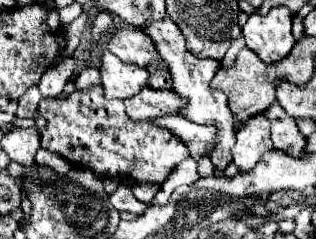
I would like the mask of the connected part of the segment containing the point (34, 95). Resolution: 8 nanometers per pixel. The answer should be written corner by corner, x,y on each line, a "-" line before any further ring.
32,85
32,87
30,87
30,89
20,97
16,117
36,117
40,99
42,99
42,93
40,93
38,85

